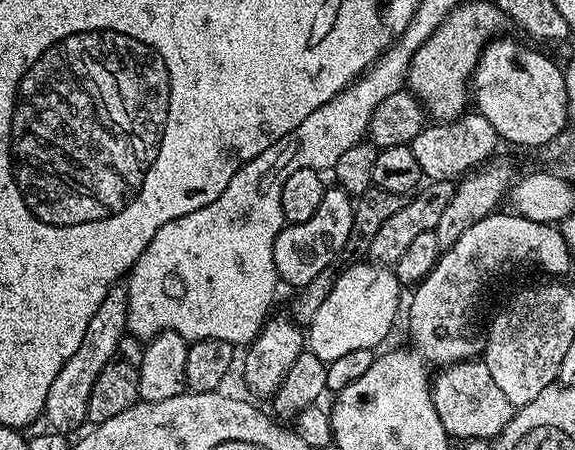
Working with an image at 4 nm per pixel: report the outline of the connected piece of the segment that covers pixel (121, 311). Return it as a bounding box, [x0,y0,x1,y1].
[43,284,128,432]

